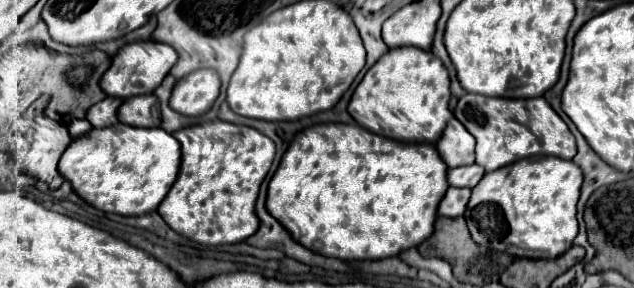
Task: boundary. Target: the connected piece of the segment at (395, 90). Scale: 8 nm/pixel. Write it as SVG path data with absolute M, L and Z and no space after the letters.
M397 47L389 49L385 57L365 73L347 111L361 127L377 135L409 143L435 143L451 119L449 97L449 73L439 57L417 47Z

